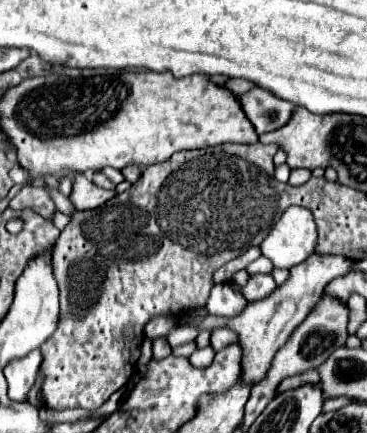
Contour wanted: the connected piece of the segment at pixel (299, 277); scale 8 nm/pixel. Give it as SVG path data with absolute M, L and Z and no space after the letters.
M313 252L307 260L303 260L299 266L291 268L291 274L287 282L275 292L263 300L251 302L241 314L231 318L211 318L211 316L189 316L187 324L201 330L215 330L215 328L229 328L237 334L239 344L243 348L243 362L241 362L241 380L249 386L255 386L267 376L267 370L271 368L271 362L275 354L285 346L287 338L291 338L293 330L307 318L307 314L317 306L317 302L323 296L325 286L343 274L351 270L351 260L335 254L319 254Z

